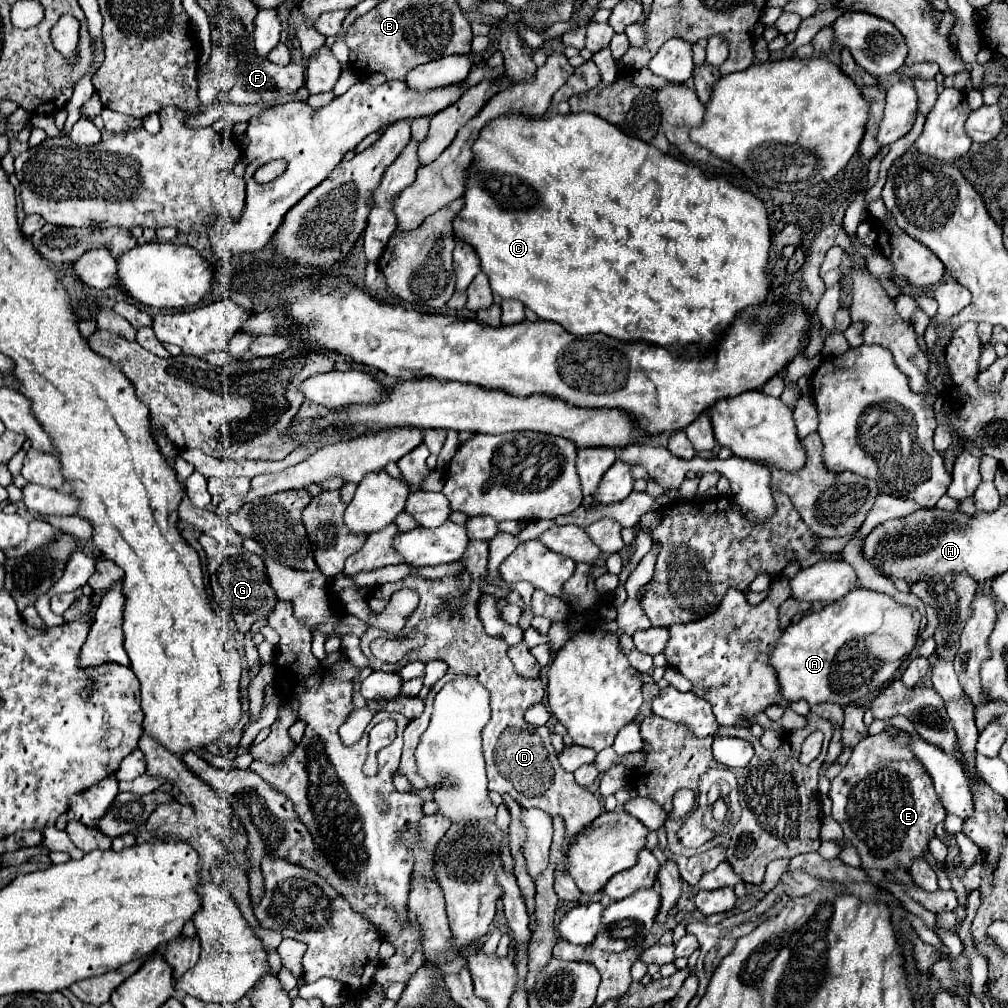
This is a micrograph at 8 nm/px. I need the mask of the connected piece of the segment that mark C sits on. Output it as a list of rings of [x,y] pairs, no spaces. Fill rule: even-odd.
[[[591,112],[551,114],[539,120],[527,120],[527,116],[499,116],[499,120],[493,120],[487,128],[483,128],[479,138],[475,140],[473,164],[469,164],[465,178],[465,204],[455,216],[453,232],[455,240],[467,242],[475,248],[481,260],[481,272],[487,274],[493,296],[519,300],[541,320],[559,322],[567,332],[575,336],[603,332],[623,342],[637,338],[659,344],[671,348],[675,354],[681,354],[683,346],[689,344],[699,344],[699,348],[703,350],[727,330],[727,326],[739,312],[743,312],[747,306],[763,304],[767,298],[771,278],[767,278],[765,270],[769,264],[771,236],[763,202],[757,200],[753,194],[733,186],[721,176],[703,172],[697,166],[663,154],[659,148],[647,142],[635,140],[619,132],[619,128],[607,124],[607,120],[599,120],[599,116],[591,116]]]

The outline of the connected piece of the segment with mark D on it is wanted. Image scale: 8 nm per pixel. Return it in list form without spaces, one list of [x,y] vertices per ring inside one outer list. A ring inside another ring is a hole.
[[[475,540],[469,542],[469,546],[463,554],[463,562],[465,562],[465,570],[455,574],[455,576],[447,576],[441,580],[407,576],[399,582],[377,586],[367,598],[371,612],[381,614],[397,590],[409,588],[409,590],[419,592],[419,608],[415,608],[415,612],[407,618],[403,632],[417,628],[425,634],[427,640],[419,650],[413,650],[407,656],[407,662],[419,660],[419,662],[427,664],[431,660],[443,660],[449,666],[447,674],[429,690],[425,712],[407,724],[403,756],[401,756],[399,768],[393,772],[393,776],[403,774],[417,790],[427,786],[427,784],[423,784],[423,778],[415,770],[415,748],[419,746],[421,734],[427,730],[427,724],[431,718],[433,696],[441,690],[441,686],[445,686],[445,680],[451,680],[455,674],[475,676],[491,694],[491,720],[487,722],[487,726],[481,732],[483,734],[483,756],[487,762],[489,790],[495,790],[501,794],[507,792],[511,798],[515,798],[519,802],[521,808],[541,808],[551,818],[561,816],[565,822],[563,864],[567,866],[567,850],[569,850],[571,840],[579,832],[583,832],[583,828],[587,828],[603,812],[603,806],[595,794],[591,794],[589,790],[575,784],[573,774],[569,774],[561,768],[557,754],[553,750],[551,734],[549,734],[547,726],[537,728],[537,726],[527,724],[523,718],[525,712],[531,706],[535,706],[537,702],[541,702],[545,696],[541,680],[539,678],[537,680],[523,680],[523,678],[515,676],[513,664],[507,656],[509,646],[505,644],[505,640],[489,636],[483,630],[483,624],[477,616],[477,600],[481,596],[479,580],[487,578],[487,542],[475,542]]]

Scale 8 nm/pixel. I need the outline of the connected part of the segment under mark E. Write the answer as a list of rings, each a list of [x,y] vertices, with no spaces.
[[[885,734],[867,736],[861,740],[839,776],[831,780],[829,798],[833,800],[831,816],[841,824],[845,838],[857,848],[863,868],[887,872],[895,866],[909,868],[909,864],[923,856],[929,840],[935,836],[935,826],[945,820],[945,808],[933,790],[933,782],[917,758],[903,742],[885,742]]]

